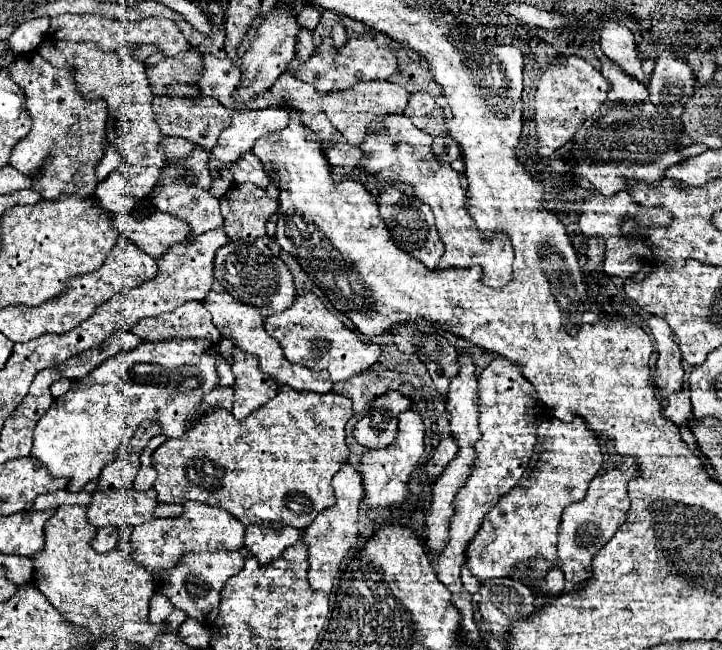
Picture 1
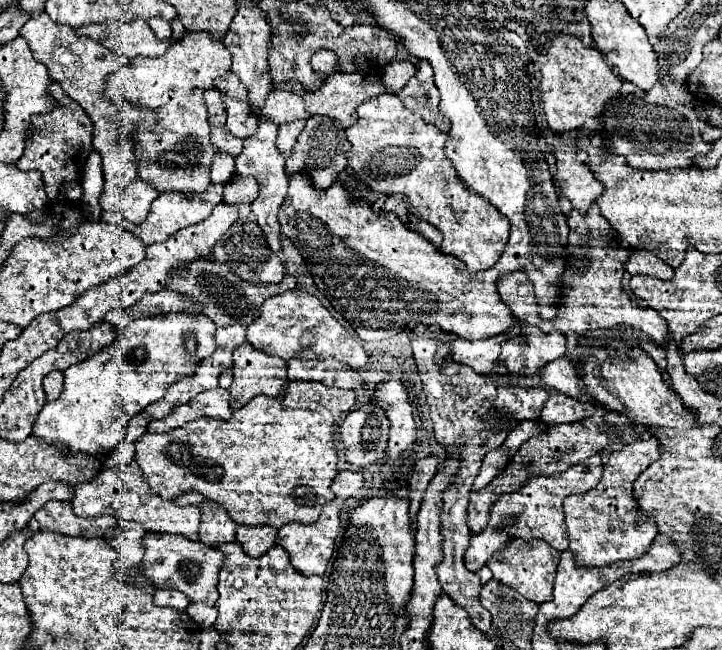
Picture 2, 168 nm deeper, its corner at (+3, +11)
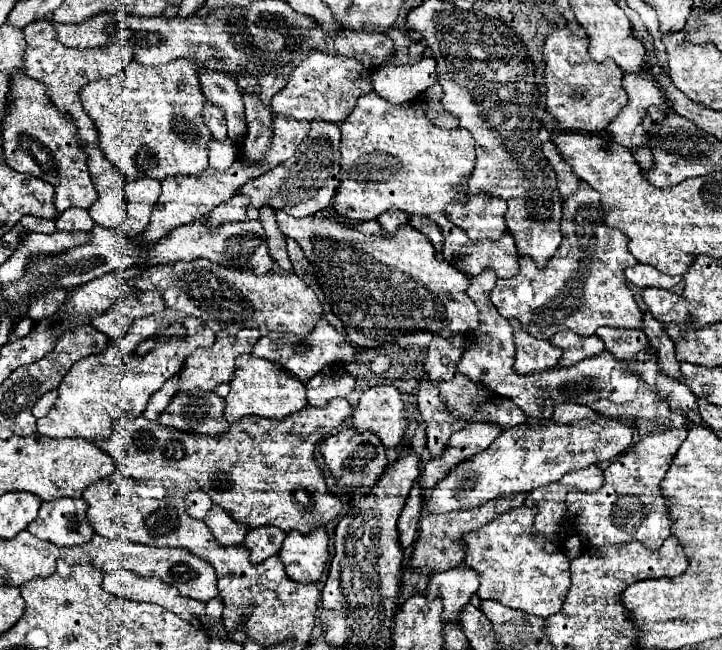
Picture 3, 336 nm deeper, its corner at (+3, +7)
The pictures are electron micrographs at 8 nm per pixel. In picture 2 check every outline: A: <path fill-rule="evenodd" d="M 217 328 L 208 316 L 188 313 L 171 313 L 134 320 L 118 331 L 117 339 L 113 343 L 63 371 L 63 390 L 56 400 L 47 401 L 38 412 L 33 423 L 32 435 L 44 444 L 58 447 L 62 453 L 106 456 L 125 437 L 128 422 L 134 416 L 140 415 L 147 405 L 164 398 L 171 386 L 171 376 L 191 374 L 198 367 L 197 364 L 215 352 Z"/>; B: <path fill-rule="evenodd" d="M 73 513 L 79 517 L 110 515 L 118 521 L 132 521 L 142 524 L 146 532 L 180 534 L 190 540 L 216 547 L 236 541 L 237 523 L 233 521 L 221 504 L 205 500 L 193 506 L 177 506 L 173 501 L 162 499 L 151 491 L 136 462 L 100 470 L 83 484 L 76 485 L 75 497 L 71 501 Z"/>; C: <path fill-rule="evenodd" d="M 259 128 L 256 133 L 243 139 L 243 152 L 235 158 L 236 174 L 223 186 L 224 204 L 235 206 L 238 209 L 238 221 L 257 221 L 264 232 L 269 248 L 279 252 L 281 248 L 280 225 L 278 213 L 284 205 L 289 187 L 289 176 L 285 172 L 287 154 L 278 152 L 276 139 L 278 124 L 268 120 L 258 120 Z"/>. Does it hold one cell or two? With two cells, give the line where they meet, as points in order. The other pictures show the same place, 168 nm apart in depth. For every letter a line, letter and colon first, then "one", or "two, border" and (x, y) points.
A: one
B: two, border (198, 505), (200, 520), (197, 531), (198, 540)
C: two, border (236, 174), (249, 176), (258, 185), (257, 194), (250, 204), (253, 219)

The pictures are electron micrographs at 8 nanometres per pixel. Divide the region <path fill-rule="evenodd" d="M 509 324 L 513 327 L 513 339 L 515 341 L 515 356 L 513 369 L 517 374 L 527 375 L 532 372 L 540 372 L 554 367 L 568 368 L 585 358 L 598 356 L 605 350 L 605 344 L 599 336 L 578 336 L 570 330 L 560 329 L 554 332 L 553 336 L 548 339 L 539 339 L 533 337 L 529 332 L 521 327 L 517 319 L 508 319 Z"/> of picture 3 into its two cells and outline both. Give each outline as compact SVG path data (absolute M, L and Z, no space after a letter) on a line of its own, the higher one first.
M511 318L508 321L513 327L515 341L513 369L517 374L527 375L558 367L559 359L563 355L561 348L553 346L549 339L533 337L521 327L517 319Z
M565 329L554 332L553 336L548 339L553 346L563 351L558 367L571 367L585 358L598 356L606 349L603 340L597 335L583 337Z

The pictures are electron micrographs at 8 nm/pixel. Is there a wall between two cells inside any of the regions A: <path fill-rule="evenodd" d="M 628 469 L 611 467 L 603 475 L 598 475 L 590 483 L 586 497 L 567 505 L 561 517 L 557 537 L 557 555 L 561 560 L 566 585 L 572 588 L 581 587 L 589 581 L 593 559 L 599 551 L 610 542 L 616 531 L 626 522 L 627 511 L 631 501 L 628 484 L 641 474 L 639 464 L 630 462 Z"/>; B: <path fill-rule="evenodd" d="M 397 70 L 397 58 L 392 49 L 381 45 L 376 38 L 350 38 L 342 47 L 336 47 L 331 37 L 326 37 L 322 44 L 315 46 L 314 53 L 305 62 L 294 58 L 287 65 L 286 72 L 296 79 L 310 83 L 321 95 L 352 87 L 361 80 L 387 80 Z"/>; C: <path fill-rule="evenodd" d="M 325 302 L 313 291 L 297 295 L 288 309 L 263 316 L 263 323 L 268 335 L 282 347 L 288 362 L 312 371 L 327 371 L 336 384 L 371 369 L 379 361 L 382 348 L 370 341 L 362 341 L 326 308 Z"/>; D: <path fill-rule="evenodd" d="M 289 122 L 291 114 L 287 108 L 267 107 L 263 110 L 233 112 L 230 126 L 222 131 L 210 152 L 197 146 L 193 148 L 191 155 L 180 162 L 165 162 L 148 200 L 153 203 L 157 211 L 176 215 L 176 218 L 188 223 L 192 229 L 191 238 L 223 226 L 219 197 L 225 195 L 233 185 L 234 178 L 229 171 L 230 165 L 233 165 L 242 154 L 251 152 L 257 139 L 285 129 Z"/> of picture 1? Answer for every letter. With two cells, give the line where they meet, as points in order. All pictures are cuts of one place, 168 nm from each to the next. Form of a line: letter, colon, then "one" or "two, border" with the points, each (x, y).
A: one
B: one
C: one
D: two, border (209, 152), (208, 167), (211, 177), (209, 190), (218, 197)

